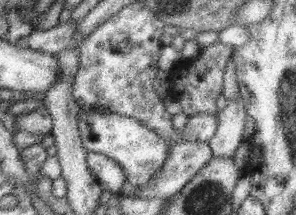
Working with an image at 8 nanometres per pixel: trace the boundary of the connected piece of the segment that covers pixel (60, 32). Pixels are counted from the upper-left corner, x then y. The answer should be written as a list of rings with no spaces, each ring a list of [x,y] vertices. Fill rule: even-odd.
[[[67,20],[65,23],[57,23],[47,31],[39,31],[33,28],[29,33],[29,42],[27,43],[31,51],[41,51],[55,56],[59,51],[68,47],[73,47],[73,38],[77,34],[78,23],[71,23]]]

